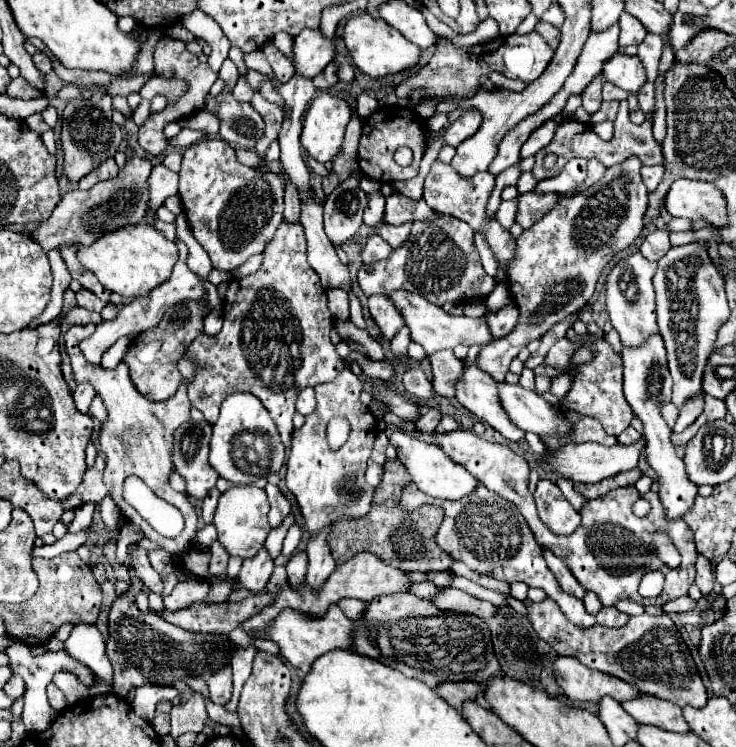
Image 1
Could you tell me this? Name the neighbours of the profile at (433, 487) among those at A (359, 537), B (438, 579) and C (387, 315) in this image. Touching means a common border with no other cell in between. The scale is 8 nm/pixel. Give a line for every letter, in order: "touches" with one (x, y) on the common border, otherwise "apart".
A: touches (405, 468)
B: apart
C: apart

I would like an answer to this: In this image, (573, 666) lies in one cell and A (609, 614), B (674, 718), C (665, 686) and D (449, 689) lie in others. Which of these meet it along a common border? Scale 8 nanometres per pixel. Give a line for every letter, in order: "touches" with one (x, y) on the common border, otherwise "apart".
A: apart
B: touches (631, 699)
C: touches (603, 672)
D: apart

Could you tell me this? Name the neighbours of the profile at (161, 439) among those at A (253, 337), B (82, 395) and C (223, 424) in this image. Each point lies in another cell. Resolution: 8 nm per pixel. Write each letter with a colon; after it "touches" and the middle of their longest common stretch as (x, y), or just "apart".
A: touches (193, 377)
B: touches (92, 385)
C: apart

